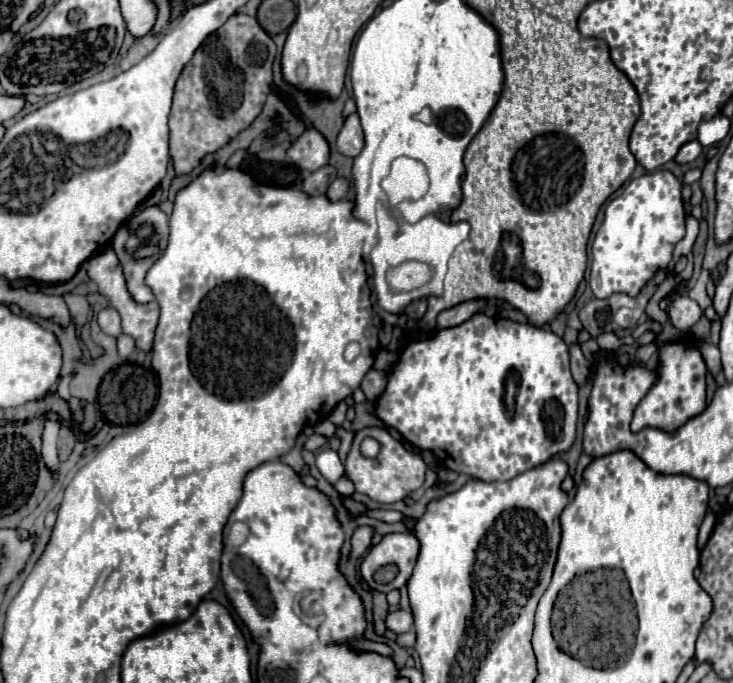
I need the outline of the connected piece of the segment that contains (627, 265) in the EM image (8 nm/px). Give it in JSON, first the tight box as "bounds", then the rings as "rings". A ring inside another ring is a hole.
{"bounds":[590,170,684,298],"rings":[[[658,170],[634,178],[620,196],[616,196],[604,212],[604,222],[592,242],[590,288],[596,298],[610,294],[638,294],[642,282],[654,278],[658,266],[670,262],[670,250],[684,236],[684,206],[680,182],[668,170]]]}

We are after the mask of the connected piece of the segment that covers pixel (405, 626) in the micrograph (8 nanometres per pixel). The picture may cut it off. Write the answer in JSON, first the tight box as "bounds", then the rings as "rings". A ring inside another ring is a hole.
{"bounds":[386,608,414,634],"rings":[[[410,608],[406,610],[394,610],[388,614],[386,618],[386,626],[396,632],[396,634],[402,634],[402,632],[408,632],[412,626],[414,626],[414,614],[410,614]]]}

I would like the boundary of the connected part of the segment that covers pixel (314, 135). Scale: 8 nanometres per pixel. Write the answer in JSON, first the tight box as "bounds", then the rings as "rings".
{"bounds":[288,130,330,172],"rings":[[[308,130],[302,134],[288,150],[288,156],[296,162],[300,170],[316,172],[330,160],[330,146],[318,130]]]}

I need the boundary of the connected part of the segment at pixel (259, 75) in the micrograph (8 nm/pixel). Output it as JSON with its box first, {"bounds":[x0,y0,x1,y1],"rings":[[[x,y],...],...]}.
{"bounds":[170,14,276,174],"rings":[[[248,14],[230,16],[222,28],[202,42],[174,88],[170,154],[176,174],[192,172],[206,154],[222,148],[260,114],[272,86],[274,58],[276,44]]]}

